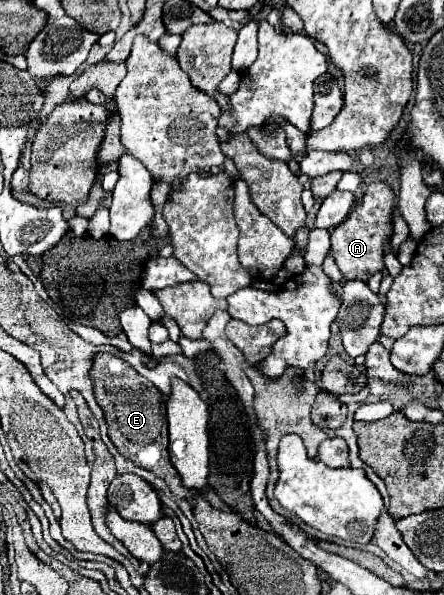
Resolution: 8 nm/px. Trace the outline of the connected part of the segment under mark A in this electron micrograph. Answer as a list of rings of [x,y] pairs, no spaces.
[[[376,182],[368,186],[366,196],[362,198],[360,204],[352,208],[348,218],[332,230],[330,254],[346,280],[368,282],[376,272],[384,270],[384,246],[390,242],[394,232],[392,222],[394,208],[396,208],[394,190],[386,182]]]

